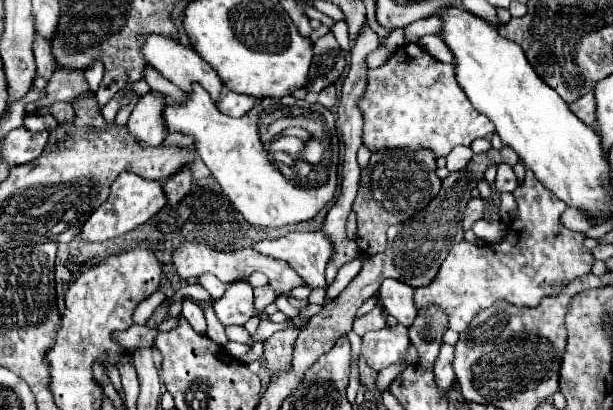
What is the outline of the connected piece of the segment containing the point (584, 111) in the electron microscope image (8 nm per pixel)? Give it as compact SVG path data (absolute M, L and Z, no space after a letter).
M593 92L591 94L585 94L583 98L575 100L569 104L571 112L587 126L591 126L591 122L595 120L595 98L593 98Z

